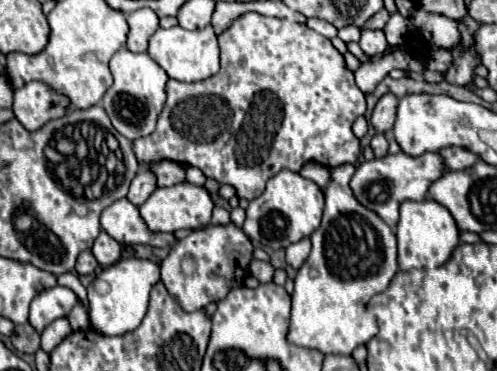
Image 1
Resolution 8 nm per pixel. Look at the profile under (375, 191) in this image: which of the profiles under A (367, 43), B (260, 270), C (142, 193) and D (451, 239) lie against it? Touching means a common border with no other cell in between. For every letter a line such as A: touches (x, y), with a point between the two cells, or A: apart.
A: apart
B: apart
C: apart
D: touches (401, 203)

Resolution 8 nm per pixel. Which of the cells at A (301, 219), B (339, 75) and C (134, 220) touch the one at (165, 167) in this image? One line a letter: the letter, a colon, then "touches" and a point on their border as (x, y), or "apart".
A: apart
B: touches (163, 160)
C: apart

